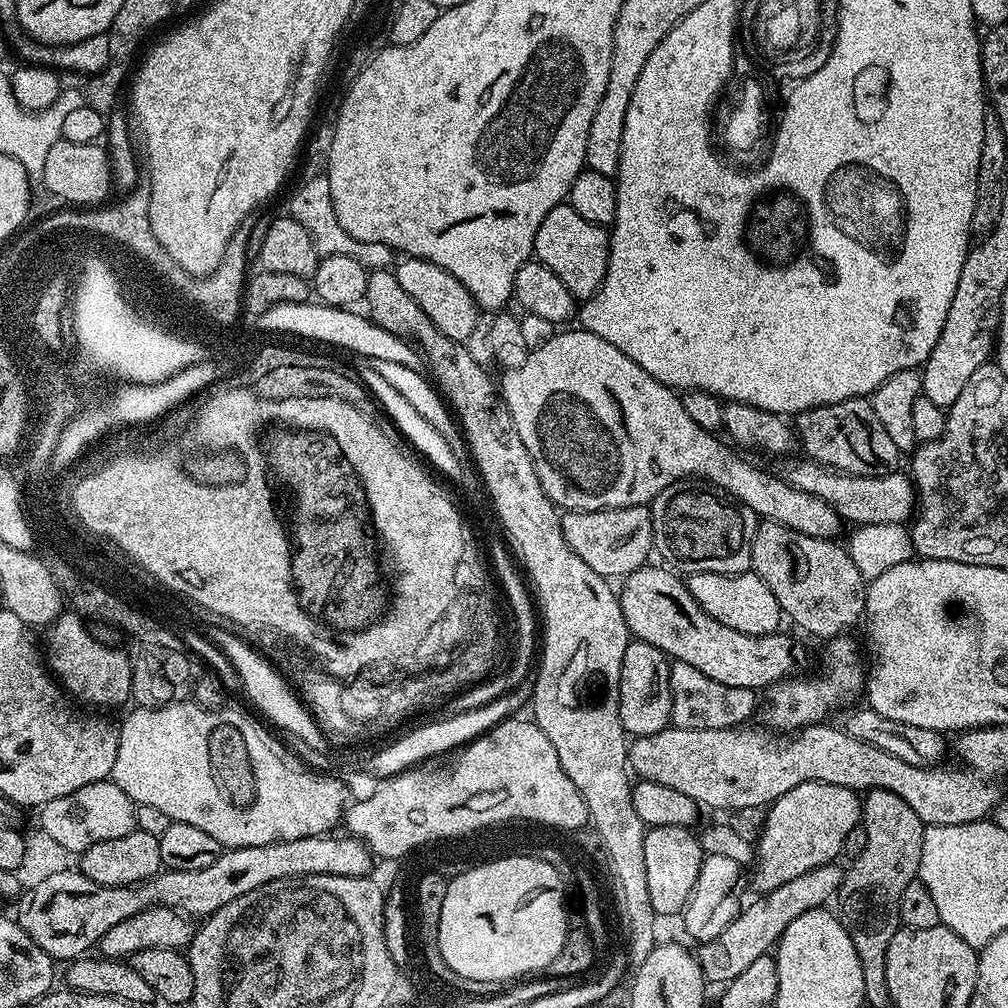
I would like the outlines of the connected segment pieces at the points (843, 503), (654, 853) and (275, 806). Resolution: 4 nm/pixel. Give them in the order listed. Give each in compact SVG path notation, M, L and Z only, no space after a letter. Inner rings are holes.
M800 458L800 461L786 473L786 479L798 490L804 490L806 494L812 494L814 498L820 498L822 502L830 505L841 521L853 520L852 524L856 526L880 523L907 525L913 519L917 505L916 490L911 479L902 473L903 471L897 470L888 476L845 476L843 472L833 472L823 464L817 464L815 460Z
M678 826L648 828L644 833L644 850L646 886L650 886L650 906L654 906L657 917L679 917L688 904L705 858L697 833L692 828Z
M177 702L151 708L133 707L133 712L125 718L124 724L119 725L120 741L118 742L118 758L114 758L114 770L110 779L115 782L131 800L137 804L146 806L158 806L173 822L186 822L190 826L198 826L198 830L206 830L210 838L218 838L218 842L225 848L245 848L246 846L266 846L278 842L290 842L294 838L306 838L307 836L322 836L333 831L335 824L341 823L346 811L346 784L343 779L335 780L332 776L311 776L308 772L297 770L293 776L286 776L278 772L278 764L264 760L262 750L254 748L250 744L250 752L246 744L242 744L238 736L238 726L234 722L240 722L238 710L235 707L225 706L219 710L214 708L203 708L195 702Z

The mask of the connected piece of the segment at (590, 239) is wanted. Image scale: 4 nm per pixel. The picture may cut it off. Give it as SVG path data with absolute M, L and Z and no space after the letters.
M565 202L554 206L554 210L550 210L546 218L542 218L542 226L538 226L538 234L534 238L534 256L541 264L554 270L554 274L558 274L558 278L565 284L566 290L570 290L577 301L583 302L602 286L608 265L609 239L609 229L594 226L594 222L586 222L586 218L580 217Z

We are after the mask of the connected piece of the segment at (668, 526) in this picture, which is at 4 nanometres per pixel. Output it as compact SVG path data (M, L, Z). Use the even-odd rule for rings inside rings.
M681 482L666 486L653 498L652 542L664 560L685 564L689 573L717 572L737 576L752 566L752 539L758 517L736 499L704 482Z

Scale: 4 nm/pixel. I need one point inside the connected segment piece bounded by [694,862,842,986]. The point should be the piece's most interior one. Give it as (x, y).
(755, 932)

